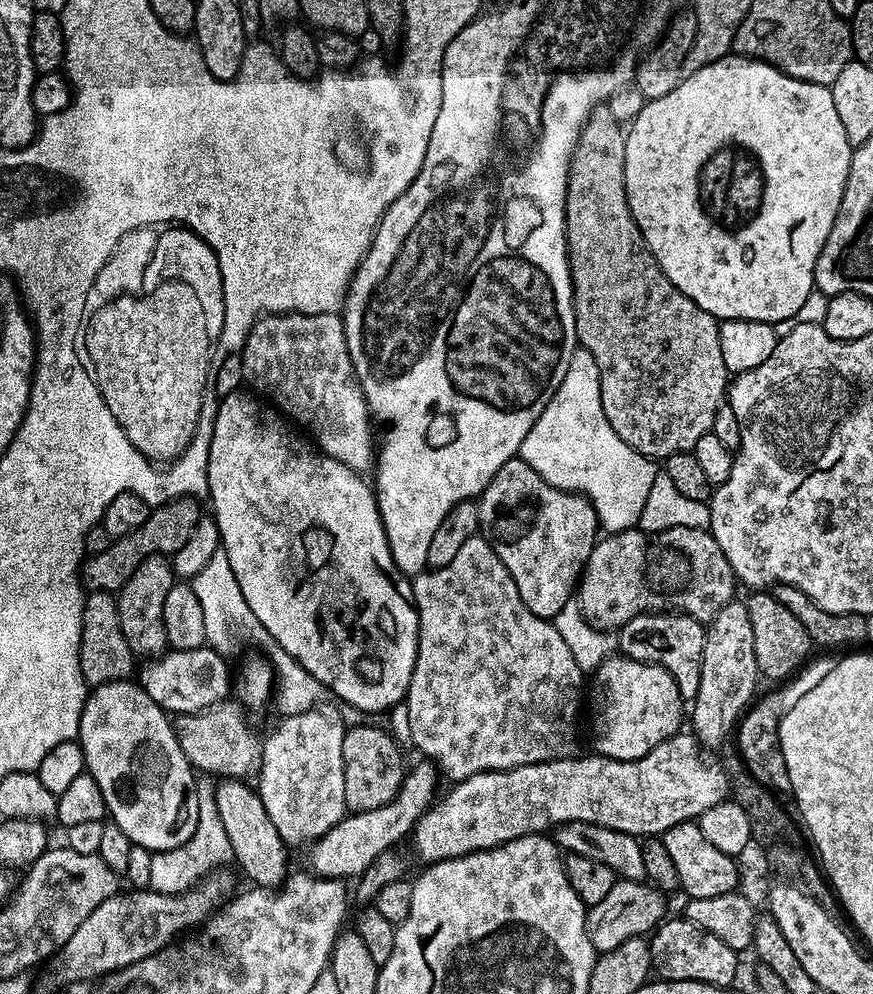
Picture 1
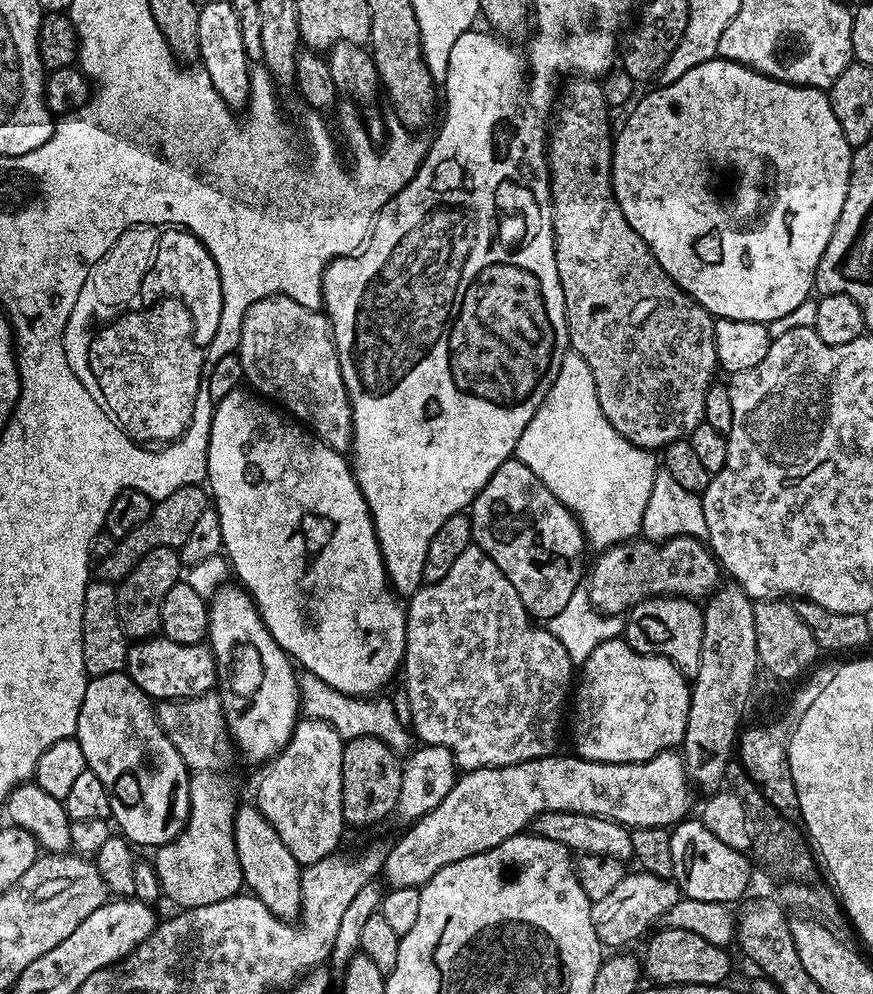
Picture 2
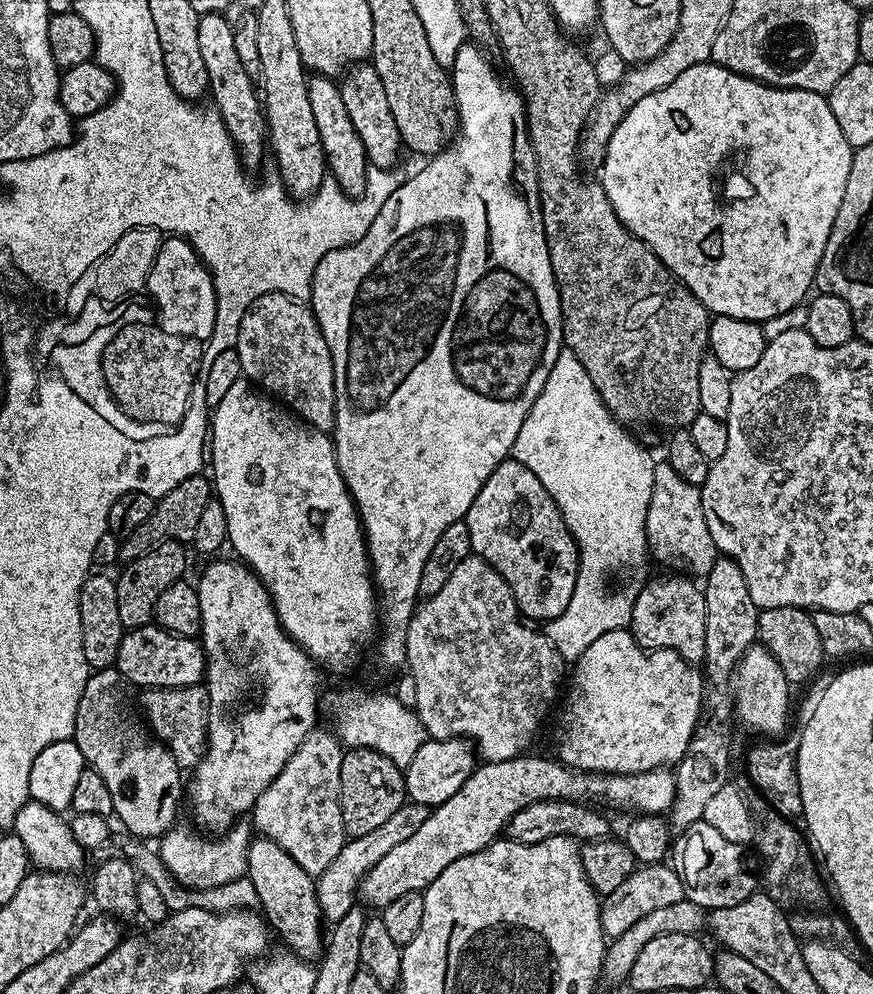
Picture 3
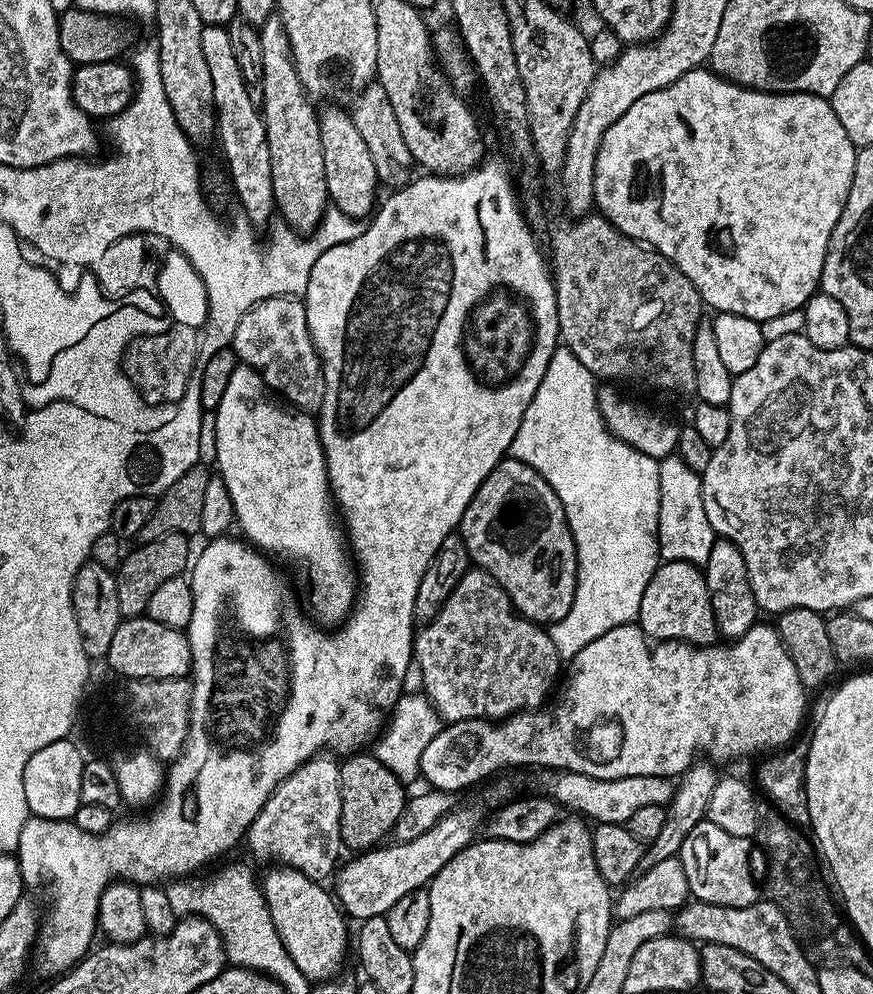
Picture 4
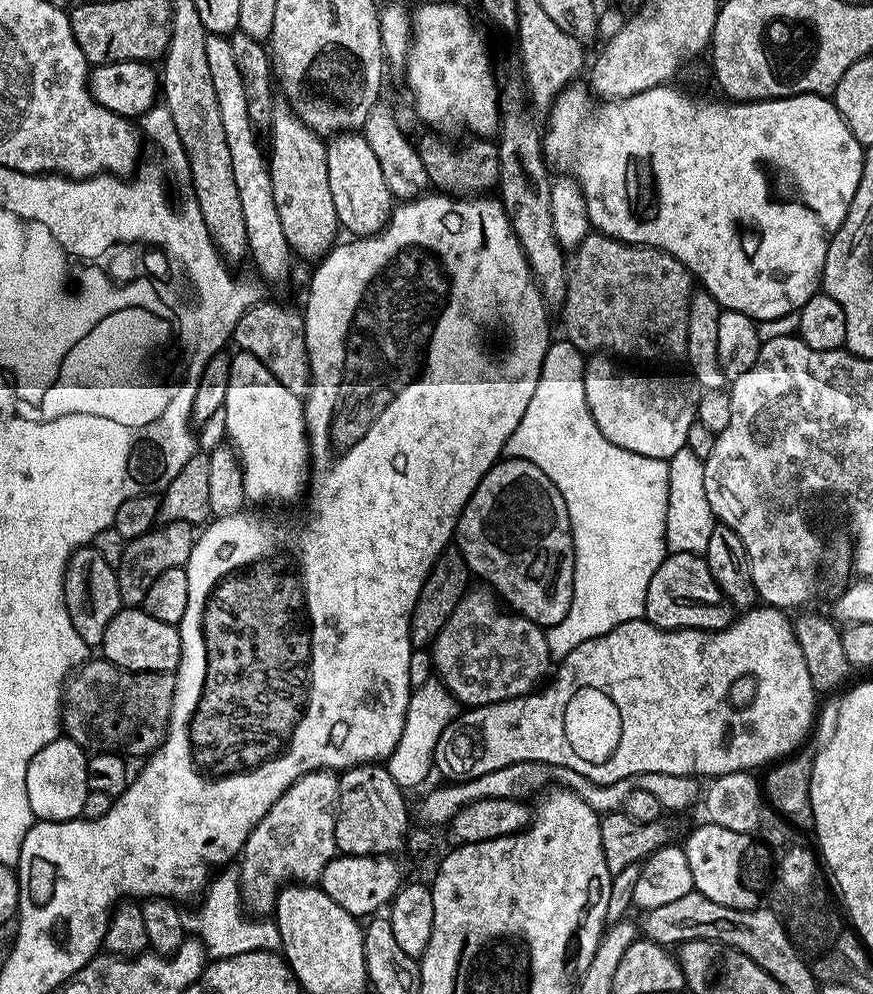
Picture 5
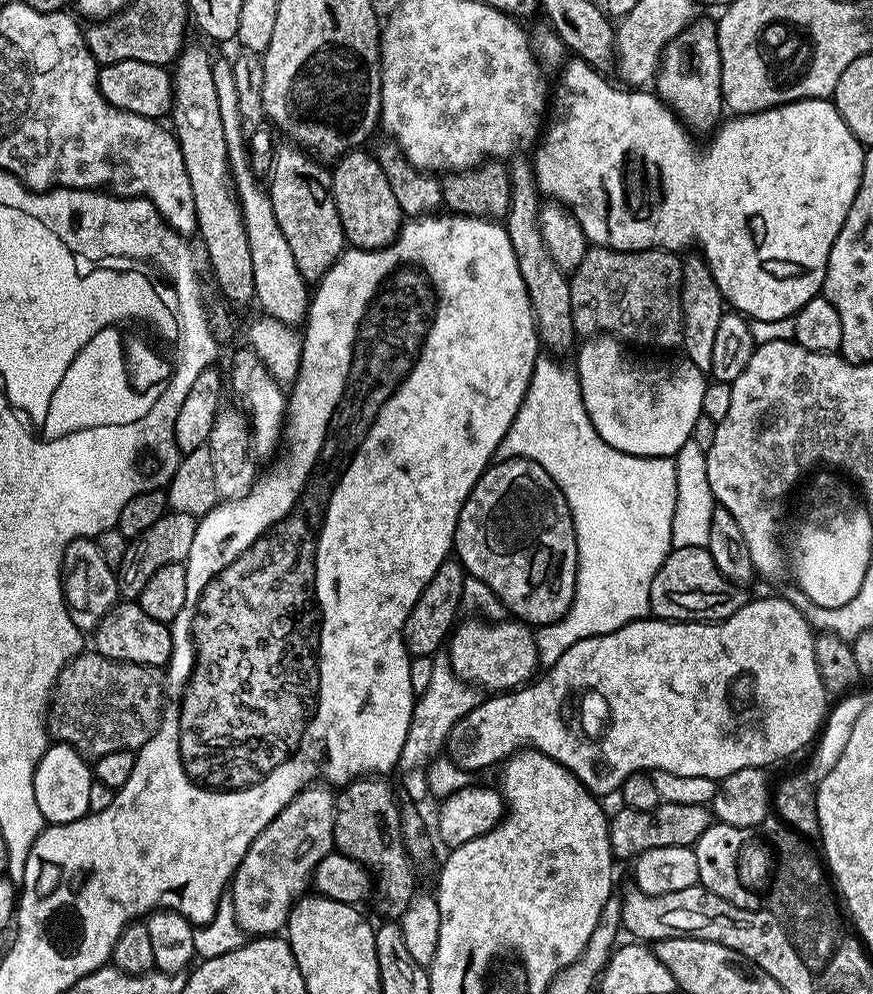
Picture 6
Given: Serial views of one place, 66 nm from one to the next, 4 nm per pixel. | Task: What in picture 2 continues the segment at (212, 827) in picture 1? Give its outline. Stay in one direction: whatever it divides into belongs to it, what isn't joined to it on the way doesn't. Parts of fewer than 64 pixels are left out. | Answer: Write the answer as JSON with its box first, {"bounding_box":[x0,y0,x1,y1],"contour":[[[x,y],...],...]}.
{"bounding_box":[154,770,244,909],"contour":[[[200,770],[189,775],[188,785],[192,807],[188,824],[178,838],[159,845],[154,857],[161,893],[180,904],[176,906],[181,909],[198,908],[228,899],[238,894],[244,886],[233,832],[233,818],[240,804],[237,780],[225,773]]]}

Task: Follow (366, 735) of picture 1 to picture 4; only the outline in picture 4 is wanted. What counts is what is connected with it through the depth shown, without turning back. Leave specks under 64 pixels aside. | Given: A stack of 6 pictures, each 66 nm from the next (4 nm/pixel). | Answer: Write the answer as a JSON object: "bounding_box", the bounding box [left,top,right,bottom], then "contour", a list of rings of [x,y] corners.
{"bounding_box":[340,754,406,850],"contour":[[[352,754],[340,764],[340,843],[345,849],[367,850],[375,848],[393,831],[406,801],[406,788],[374,754]]]}

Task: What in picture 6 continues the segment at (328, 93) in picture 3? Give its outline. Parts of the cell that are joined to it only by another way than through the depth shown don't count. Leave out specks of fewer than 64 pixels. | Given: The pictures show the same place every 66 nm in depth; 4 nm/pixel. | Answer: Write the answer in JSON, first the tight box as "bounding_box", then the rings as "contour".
{"bounding_box":[330,150,406,250],"contour":[[[368,150],[348,152],[335,161],[330,172],[330,187],[345,241],[354,248],[374,250],[384,248],[398,238],[406,217],[390,191],[390,182],[386,182],[382,166],[378,166],[371,151],[364,151]]]}

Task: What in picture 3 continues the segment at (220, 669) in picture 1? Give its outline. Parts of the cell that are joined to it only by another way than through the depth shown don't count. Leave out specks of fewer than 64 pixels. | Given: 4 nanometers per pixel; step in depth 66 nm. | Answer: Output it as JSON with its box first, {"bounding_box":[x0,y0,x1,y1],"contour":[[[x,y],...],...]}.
{"bounding_box":[114,622,206,690],"contour":[[[153,622],[141,628],[127,629],[118,646],[114,665],[129,685],[137,684],[140,690],[149,688],[185,688],[204,680],[206,657],[199,639],[175,636]]]}

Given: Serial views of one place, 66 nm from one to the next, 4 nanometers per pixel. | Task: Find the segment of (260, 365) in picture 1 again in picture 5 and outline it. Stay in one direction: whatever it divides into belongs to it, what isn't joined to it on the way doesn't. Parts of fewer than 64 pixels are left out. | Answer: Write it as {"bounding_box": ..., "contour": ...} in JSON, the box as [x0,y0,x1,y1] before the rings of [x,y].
{"bounding_box":[232,302,311,397],"contour":[[[261,302],[245,307],[242,318],[232,332],[232,340],[237,349],[254,354],[262,366],[286,390],[295,396],[303,397],[311,381],[308,351],[304,341],[304,317],[299,311],[287,308],[284,304],[267,304]]]}

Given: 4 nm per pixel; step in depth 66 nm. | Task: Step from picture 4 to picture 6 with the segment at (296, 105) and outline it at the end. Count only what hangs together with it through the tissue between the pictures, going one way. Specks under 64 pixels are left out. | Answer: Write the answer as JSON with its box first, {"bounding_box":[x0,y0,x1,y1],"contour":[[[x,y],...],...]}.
{"bounding_box":[266,142,346,282],"contour":[[[284,142],[275,149],[266,187],[274,214],[278,217],[278,226],[282,226],[282,234],[294,253],[294,262],[298,262],[302,278],[319,282],[346,248],[342,222],[332,197],[329,169],[303,148]]]}

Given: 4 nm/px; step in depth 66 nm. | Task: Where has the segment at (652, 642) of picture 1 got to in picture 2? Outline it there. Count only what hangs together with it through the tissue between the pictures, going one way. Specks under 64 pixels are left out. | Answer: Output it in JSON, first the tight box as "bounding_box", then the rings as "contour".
{"bounding_box":[622,596,703,678],"contour":[[[651,596],[628,609],[622,638],[634,650],[666,658],[683,676],[695,678],[702,662],[703,618],[703,607],[687,596]]]}

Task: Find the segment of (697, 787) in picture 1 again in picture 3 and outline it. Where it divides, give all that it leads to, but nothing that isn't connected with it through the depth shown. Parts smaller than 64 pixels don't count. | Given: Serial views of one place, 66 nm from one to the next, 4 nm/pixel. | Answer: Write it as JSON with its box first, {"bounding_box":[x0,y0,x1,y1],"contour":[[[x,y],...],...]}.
{"bounding_box":[358,754,675,910],"contour":[[[525,754],[512,760],[493,760],[481,763],[473,768],[470,778],[446,802],[435,805],[431,809],[426,822],[406,841],[399,843],[388,854],[383,855],[373,868],[361,878],[358,891],[359,899],[365,905],[373,904],[373,909],[383,910],[394,898],[402,898],[402,894],[423,892],[450,866],[450,862],[458,862],[458,858],[466,858],[466,854],[474,854],[486,846],[490,846],[507,829],[510,818],[522,810],[522,806],[530,806],[530,802],[539,800],[605,800],[608,804],[624,808],[636,808],[640,814],[664,814],[669,811],[675,800],[675,775],[668,768],[655,768],[649,772],[629,772],[627,774],[609,774],[607,772],[582,772],[568,767],[559,759],[547,760],[544,756]]]}

